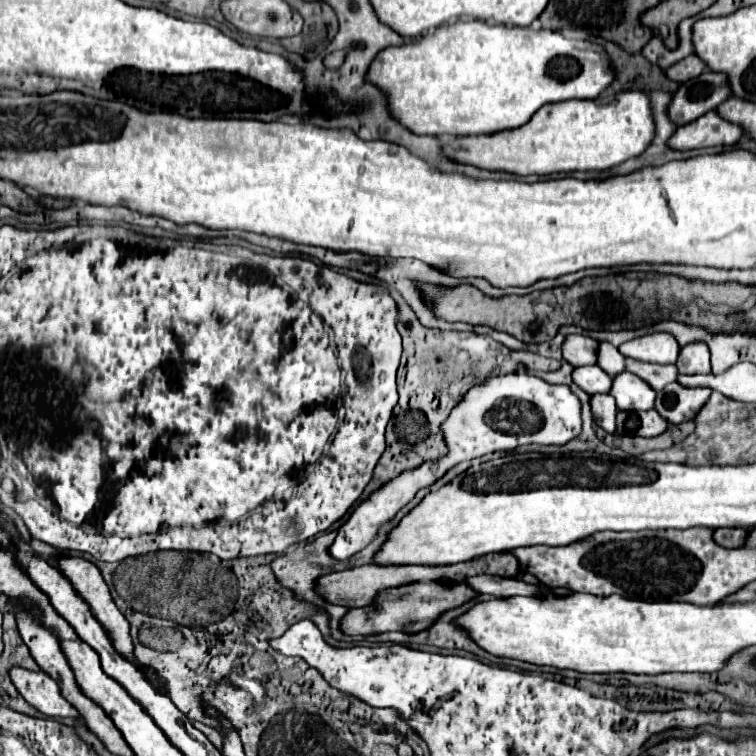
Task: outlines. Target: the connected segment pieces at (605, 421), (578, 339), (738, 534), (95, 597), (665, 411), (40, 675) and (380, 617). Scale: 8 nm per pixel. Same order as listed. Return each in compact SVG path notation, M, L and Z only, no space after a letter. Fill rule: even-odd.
M592 394L590 396L590 408L592 408L594 422L602 430L612 434L616 430L616 412L618 412L612 396L610 394Z
M570 334L562 344L564 360L570 362L572 366L596 364L596 352L598 352L598 342L582 334Z
M718 528L714 530L716 544L722 544L724 548L742 548L746 544L748 532L744 528Z
M60 556L60 560L56 560L54 564L56 568L64 570L64 576L68 576L68 580L72 580L72 588L76 588L76 592L80 592L80 596L84 596L84 600L88 600L88 606L92 608L92 614L96 616L96 620L100 620L100 624L104 624L104 630L110 634L112 646L116 648L116 652L120 652L120 656L124 656L128 662L138 664L134 658L134 644L132 644L132 636L130 636L130 624L128 620L122 616L122 612L116 608L108 584L104 582L100 570L84 560L84 558L74 558L74 556Z
M668 384L664 392L656 392L654 410L660 412L670 424L680 424L684 420L694 420L698 410L706 404L710 388L686 388L682 384Z
M12 668L10 676L22 698L44 716L78 716L76 708L60 696L58 684L44 672Z
M414 582L398 588L388 588L376 596L376 600L364 608L352 608L340 620L340 630L348 636L366 636L382 632L420 632L434 624L434 620L448 608L460 606L476 596L466 584L454 582Z

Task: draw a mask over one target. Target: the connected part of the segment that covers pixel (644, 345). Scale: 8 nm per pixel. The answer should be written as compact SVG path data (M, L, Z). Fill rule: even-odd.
M654 332L646 334L634 340L628 340L618 346L618 350L628 356L636 358L642 362L652 362L652 364L676 364L680 346L676 338L668 332Z

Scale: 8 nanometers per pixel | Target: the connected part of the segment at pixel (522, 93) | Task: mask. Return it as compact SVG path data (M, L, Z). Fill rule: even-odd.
M482 20L452 22L424 34L416 42L384 48L372 60L366 80L384 92L388 112L394 120L414 134L428 136L470 136L518 128L526 124L540 106L572 98L596 98L614 80L612 66L602 46L586 40L570 40L554 30L536 32L529 26L488 24ZM566 56L576 62L566 62Z

